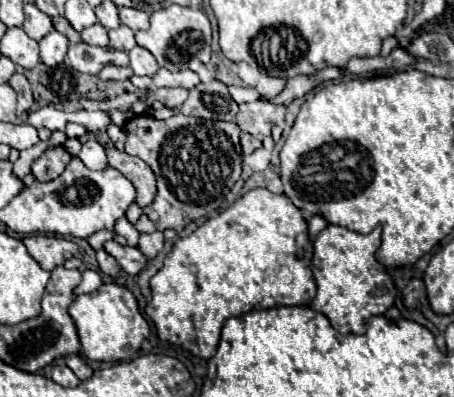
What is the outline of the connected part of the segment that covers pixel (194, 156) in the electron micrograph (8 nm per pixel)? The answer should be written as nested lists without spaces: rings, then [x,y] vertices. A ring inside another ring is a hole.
[[[149,114],[135,116],[127,122],[129,132],[125,152],[145,160],[157,176],[157,196],[143,208],[157,230],[173,228],[181,232],[189,222],[217,210],[225,192],[241,176],[241,144],[237,124],[189,118],[175,114],[167,120],[155,120]]]

